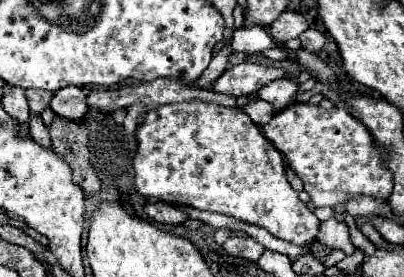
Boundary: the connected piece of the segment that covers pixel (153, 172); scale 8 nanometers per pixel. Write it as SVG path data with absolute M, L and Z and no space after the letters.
M188 101L188 103L174 103L174 105L160 105L152 111L146 113L144 123L138 127L136 131L138 135L138 153L134 157L134 185L136 191L144 197L162 197L164 201L170 203L180 203L180 205L190 205L194 209L202 209L202 211L212 211L212 213L222 213L228 217L234 217L238 221L250 223L250 225L258 225L262 229L266 229L268 233L272 233L278 239L284 239L288 243L294 243L298 247L306 247L310 249L312 243L318 241L318 229L320 229L320 219L300 201L298 193L290 187L288 179L286 179L286 167L284 167L284 159L280 155L280 151L274 149L274 145L262 135L262 131L252 123L252 119L240 109L240 107L224 107L224 105L216 105L216 103L208 103L208 101Z

